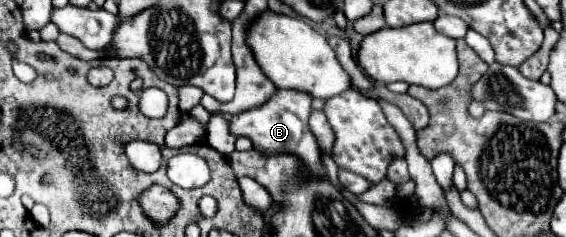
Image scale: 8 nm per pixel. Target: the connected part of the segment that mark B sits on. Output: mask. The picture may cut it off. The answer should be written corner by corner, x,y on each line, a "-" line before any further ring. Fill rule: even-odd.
277,90
277,94
271,98
271,102
267,102
265,106
247,110
245,114
237,114
231,118
231,130
235,136
247,136
253,142
253,148
261,154
293,154
301,160
303,170
309,178
327,178
325,166
321,162
321,148
313,136
313,132
309,130
309,114
311,114
311,98
309,94
297,94
293,90

